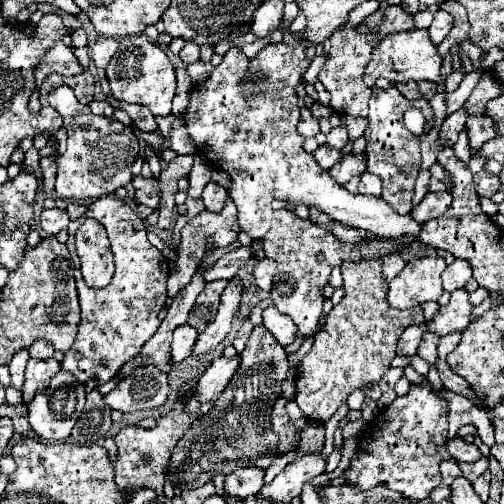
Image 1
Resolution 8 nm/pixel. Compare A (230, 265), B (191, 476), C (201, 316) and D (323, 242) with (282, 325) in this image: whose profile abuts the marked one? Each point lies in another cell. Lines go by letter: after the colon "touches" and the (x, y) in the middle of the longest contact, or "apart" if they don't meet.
A: apart
B: touches (272, 335)
C: apart
D: touches (289, 316)

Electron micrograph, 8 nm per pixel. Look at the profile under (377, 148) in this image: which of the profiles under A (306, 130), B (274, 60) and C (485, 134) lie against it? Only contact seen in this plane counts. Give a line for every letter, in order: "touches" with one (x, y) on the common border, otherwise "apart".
A: apart
B: touches (392, 206)
C: apart

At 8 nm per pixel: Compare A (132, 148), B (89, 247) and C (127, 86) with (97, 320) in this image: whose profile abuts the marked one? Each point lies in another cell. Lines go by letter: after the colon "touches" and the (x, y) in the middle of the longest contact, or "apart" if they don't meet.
A: touches (99, 197)
B: touches (80, 265)
C: apart

